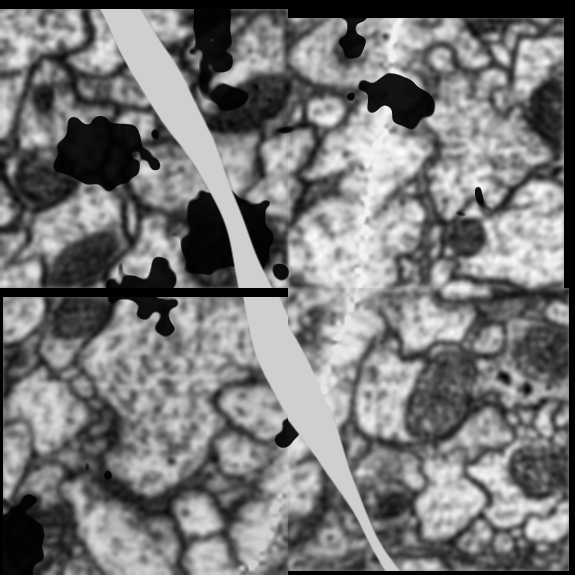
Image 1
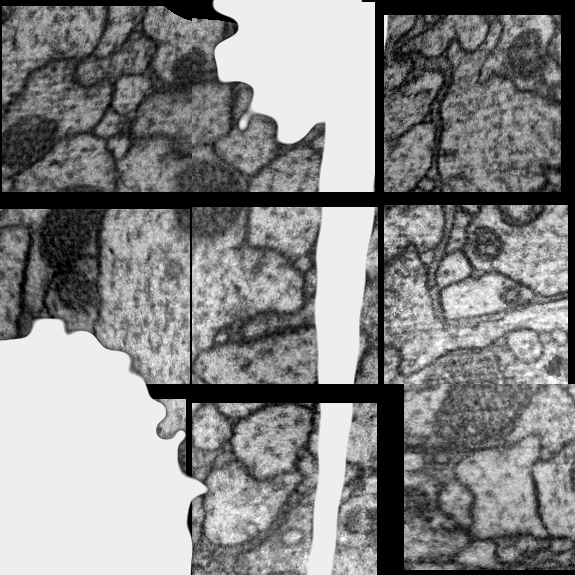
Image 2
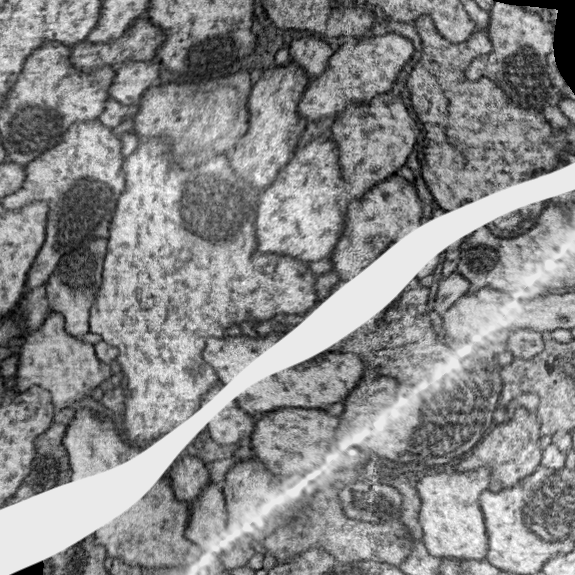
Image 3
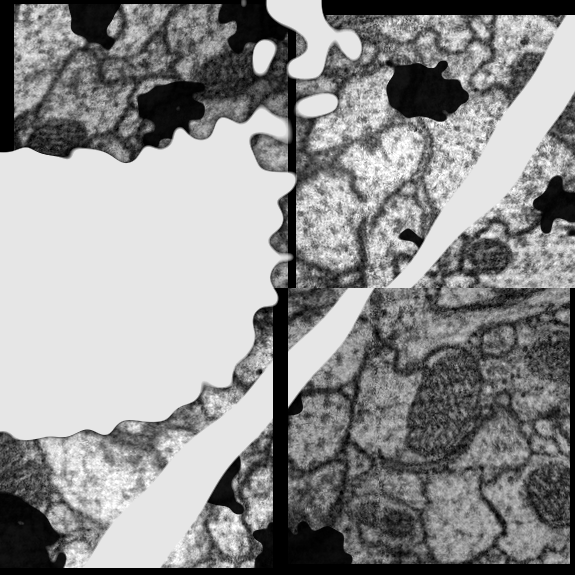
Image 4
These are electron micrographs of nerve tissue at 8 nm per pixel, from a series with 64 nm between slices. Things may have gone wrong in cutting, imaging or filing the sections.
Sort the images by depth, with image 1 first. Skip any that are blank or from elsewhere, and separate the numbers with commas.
1, 4, 3, 2

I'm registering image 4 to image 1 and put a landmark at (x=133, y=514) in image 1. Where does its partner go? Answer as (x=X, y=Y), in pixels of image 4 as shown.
(x=116, y=457)

